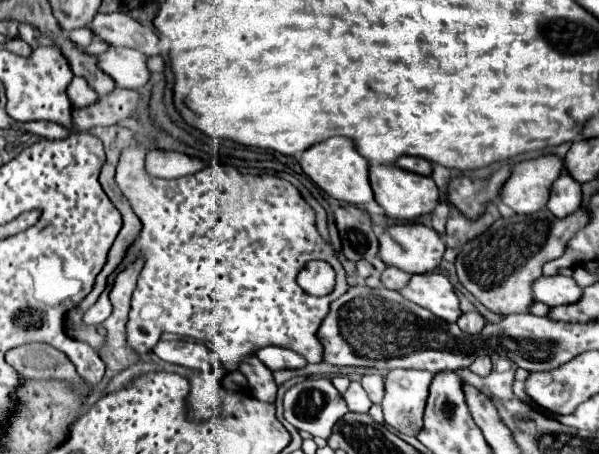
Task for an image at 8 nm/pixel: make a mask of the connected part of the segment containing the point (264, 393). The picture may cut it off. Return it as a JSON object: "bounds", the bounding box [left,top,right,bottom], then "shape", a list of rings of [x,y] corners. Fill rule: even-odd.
{"bounds":[240,356,278,402],"shape":[[[256,356],[246,358],[240,364],[240,372],[246,376],[246,380],[252,388],[252,394],[258,396],[258,400],[262,400],[262,402],[274,402],[276,400],[278,386],[274,382],[274,376]]]}

